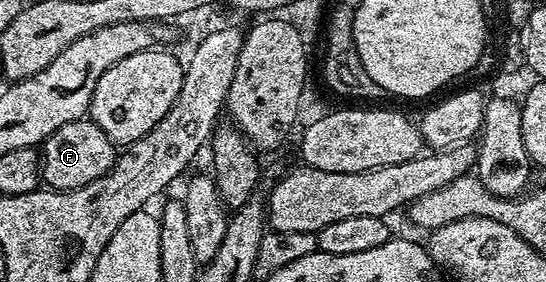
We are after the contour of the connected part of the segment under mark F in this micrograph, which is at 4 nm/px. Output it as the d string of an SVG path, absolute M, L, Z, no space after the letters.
M82 118L75 122L67 122L67 126L59 126L59 130L55 130L55 134L51 134L45 140L40 179L44 183L46 180L49 183L46 185L53 190L87 186L87 182L95 182L95 178L111 171L114 159L113 141L94 120Z

